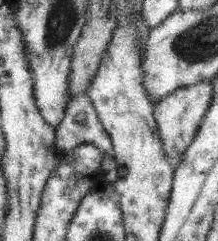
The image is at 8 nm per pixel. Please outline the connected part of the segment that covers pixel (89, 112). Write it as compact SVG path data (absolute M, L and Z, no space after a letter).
M85 93L73 95L68 100L64 117L55 129L58 149L68 151L81 144L91 144L103 154L113 157L111 138Z

